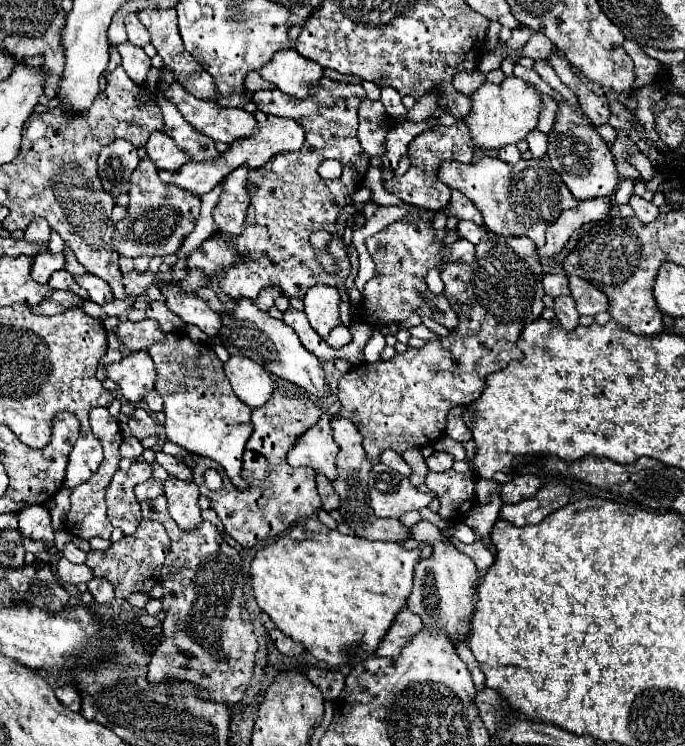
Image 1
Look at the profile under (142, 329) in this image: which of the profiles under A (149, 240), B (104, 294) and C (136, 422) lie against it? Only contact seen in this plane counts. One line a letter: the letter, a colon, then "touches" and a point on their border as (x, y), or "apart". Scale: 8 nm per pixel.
A: apart
B: apart
C: apart

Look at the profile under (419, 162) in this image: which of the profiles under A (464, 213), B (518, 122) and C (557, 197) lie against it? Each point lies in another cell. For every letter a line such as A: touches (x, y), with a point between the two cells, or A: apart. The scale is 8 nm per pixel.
A: touches (449, 198)
B: touches (470, 134)
C: touches (449, 160)

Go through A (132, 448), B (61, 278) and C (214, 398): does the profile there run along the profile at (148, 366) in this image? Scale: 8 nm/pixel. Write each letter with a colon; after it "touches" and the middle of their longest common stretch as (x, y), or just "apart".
A: apart
B: apart
C: touches (155, 367)

